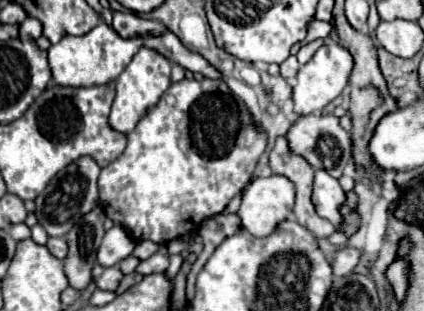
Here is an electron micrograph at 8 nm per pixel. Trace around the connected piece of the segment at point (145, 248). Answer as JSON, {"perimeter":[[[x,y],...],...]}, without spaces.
{"perimeter":[[[139,241],[136,243],[132,254],[140,260],[145,260],[152,256],[158,249],[159,245],[152,241]]]}

